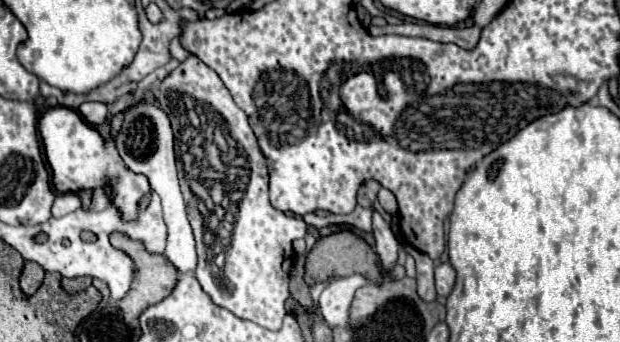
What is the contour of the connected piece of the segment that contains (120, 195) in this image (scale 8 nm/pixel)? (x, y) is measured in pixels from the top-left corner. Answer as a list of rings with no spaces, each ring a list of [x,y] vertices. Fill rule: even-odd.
[[[52,107],[40,117],[40,137],[44,143],[46,159],[52,167],[54,187],[60,193],[68,191],[80,191],[80,189],[96,189],[102,185],[102,179],[106,175],[112,177],[112,189],[116,189],[114,203],[118,209],[122,209],[124,219],[136,219],[138,213],[138,201],[142,195],[150,191],[148,179],[144,175],[136,175],[124,167],[124,161],[120,155],[116,155],[116,147],[112,137],[108,141],[102,139],[102,135],[90,127],[74,109],[68,107]]]

